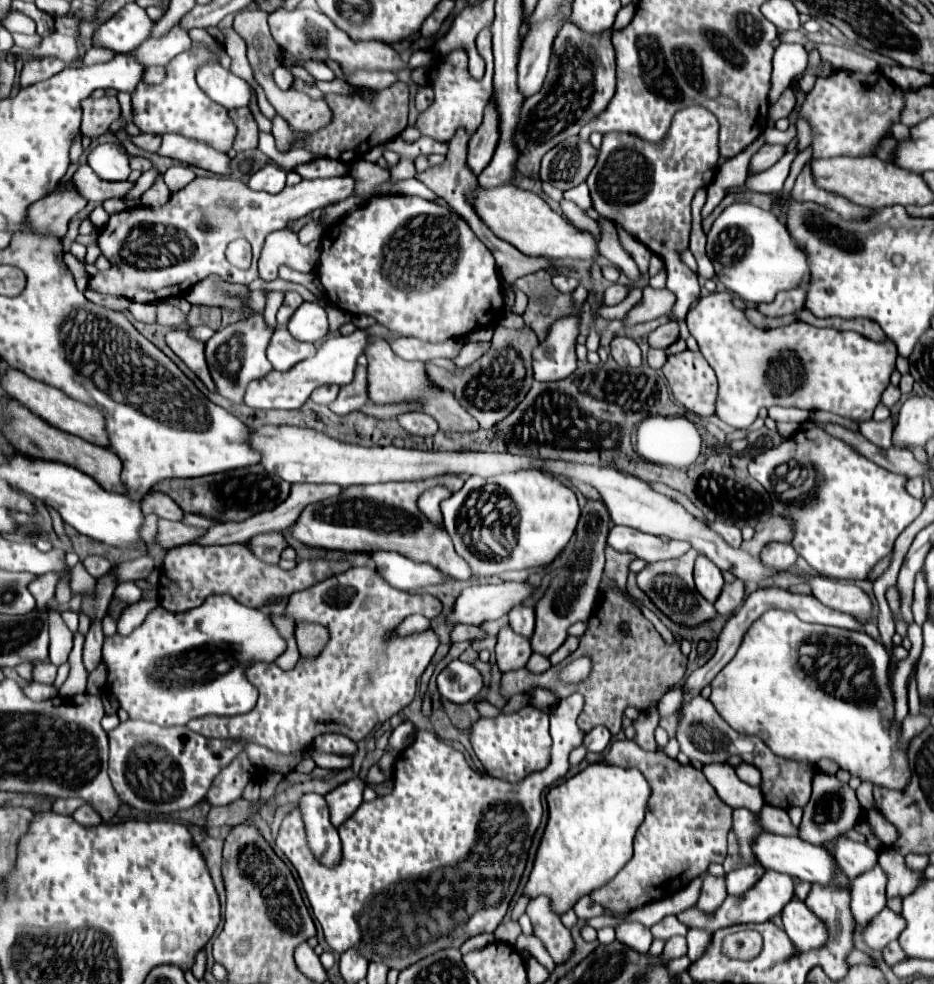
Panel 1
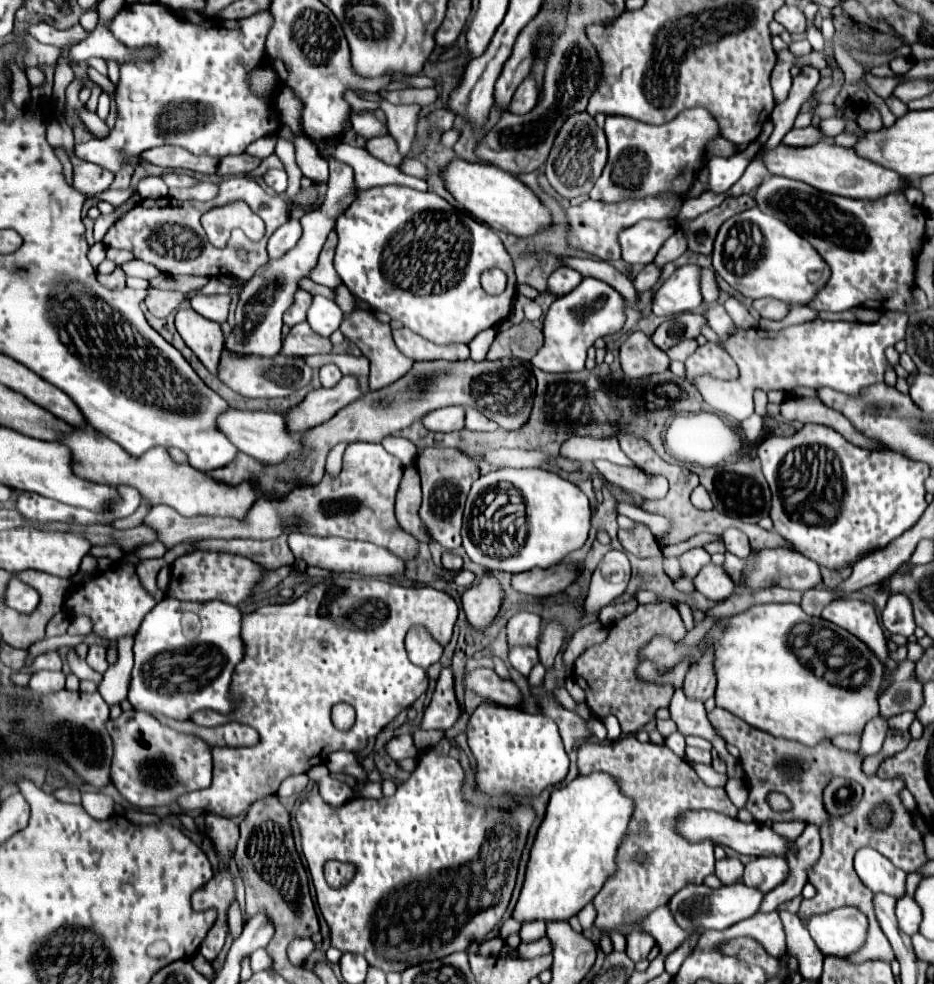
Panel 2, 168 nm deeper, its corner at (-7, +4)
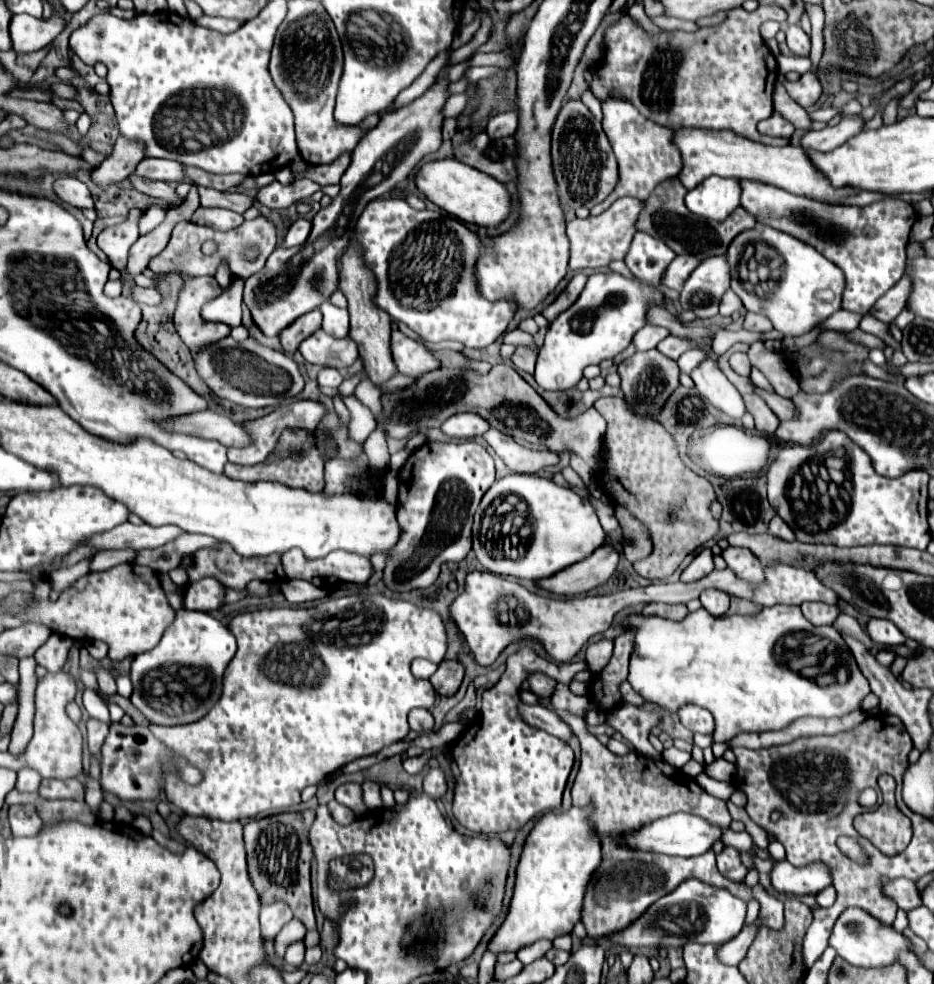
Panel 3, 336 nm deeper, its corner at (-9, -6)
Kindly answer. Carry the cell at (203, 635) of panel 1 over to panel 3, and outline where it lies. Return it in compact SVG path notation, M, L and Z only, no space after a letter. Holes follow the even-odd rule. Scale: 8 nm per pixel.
M181 609L177 611L175 621L163 633L159 645L153 647L151 651L135 655L131 663L131 683L133 683L131 703L135 703L135 707L143 711L143 715L147 715L147 719L151 719L151 723L155 725L183 725L199 721L221 697L221 679L235 651L237 651L235 637L221 621L213 619L209 613L203 611Z

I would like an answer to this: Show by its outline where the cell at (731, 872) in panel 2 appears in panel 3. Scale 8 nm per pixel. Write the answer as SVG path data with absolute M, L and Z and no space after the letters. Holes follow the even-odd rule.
M723 847L717 855L717 867L731 881L743 881L747 875L747 867L741 863L741 853L733 847Z

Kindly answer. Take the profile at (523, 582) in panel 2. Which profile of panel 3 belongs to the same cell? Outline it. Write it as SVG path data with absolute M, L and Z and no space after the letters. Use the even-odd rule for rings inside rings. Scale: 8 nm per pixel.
M603 543L591 557L547 577L541 579L539 585L557 595L579 595L587 593L599 585L603 585L617 569L619 549L611 543Z

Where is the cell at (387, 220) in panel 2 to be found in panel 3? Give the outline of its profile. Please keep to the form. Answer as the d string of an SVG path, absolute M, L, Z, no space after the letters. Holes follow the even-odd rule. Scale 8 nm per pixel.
M375 199L361 213L355 231L359 243L363 245L365 263L377 277L377 307L387 311L393 319L405 323L425 341L441 343L449 339L459 341L465 347L485 349L507 329L509 321L513 319L515 307L507 301L491 303L479 295L475 283L475 263L479 259L483 241L459 219L431 209L417 211L405 199Z

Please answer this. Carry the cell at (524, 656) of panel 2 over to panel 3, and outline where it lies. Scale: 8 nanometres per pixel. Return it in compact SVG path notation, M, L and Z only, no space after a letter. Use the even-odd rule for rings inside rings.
M533 673L533 675L529 675L527 683L529 683L529 687L531 687L531 691L533 691L535 695L539 695L539 697L551 697L553 691L555 691L555 683L557 683L557 681L553 681L553 679L547 677L547 675Z

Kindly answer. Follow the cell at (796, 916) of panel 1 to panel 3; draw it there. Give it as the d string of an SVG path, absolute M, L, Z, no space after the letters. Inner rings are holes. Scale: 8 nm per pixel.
M851 907L841 913L833 927L829 945L837 951L839 957L843 957L847 963L855 967L887 967L897 963L899 951L913 951L911 941L905 935L899 935L899 931L895 931L893 925L883 927L879 919L875 919L873 915L859 907Z

